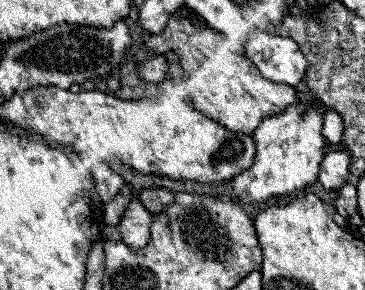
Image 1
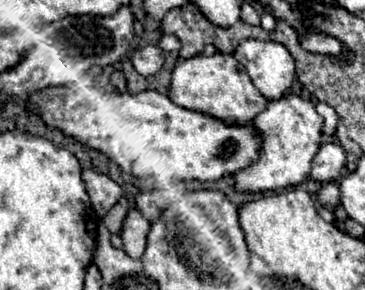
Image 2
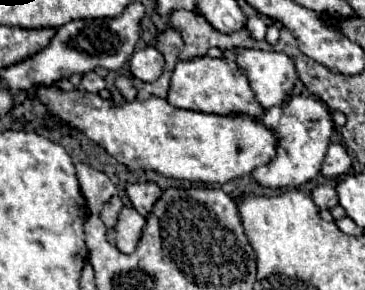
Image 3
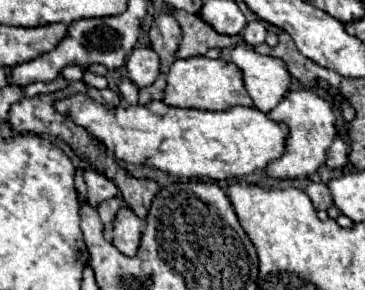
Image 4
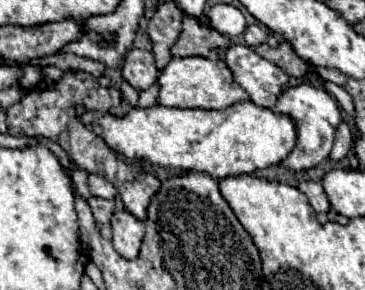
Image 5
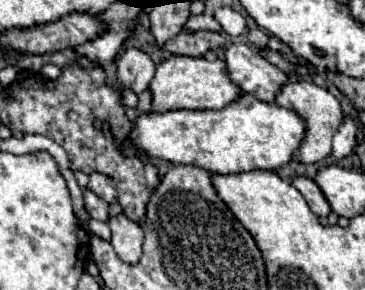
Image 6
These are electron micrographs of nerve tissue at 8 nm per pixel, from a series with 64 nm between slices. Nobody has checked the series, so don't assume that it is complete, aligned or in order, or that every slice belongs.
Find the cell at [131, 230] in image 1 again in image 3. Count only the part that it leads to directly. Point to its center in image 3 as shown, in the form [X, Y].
[130, 225]

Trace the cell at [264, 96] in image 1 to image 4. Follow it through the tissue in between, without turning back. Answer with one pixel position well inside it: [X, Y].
[199, 83]

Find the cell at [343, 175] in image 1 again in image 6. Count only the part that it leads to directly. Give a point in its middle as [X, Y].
[345, 141]

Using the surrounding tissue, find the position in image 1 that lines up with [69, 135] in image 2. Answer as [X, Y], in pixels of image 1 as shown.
[59, 136]

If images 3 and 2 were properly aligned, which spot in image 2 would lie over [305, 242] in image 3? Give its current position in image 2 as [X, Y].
[301, 238]

